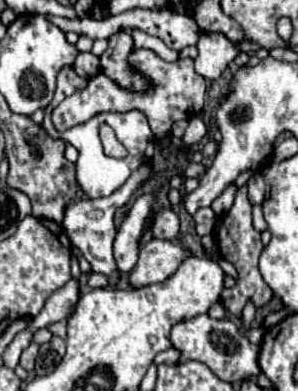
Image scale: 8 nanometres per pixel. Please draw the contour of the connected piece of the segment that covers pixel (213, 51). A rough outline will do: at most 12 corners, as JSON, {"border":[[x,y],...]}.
{"border":[[202,34],[196,72],[216,80],[238,50],[222,34]]}

